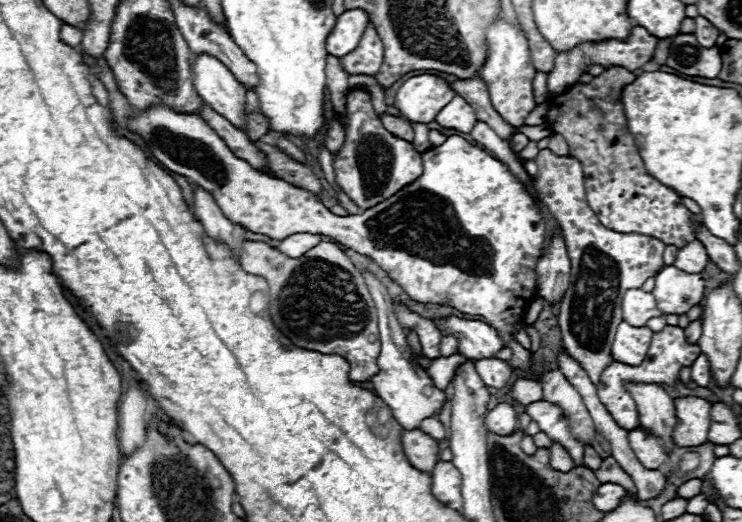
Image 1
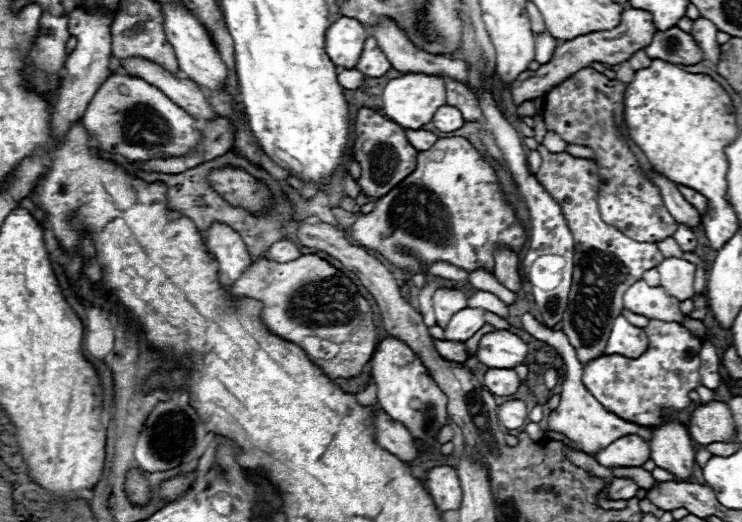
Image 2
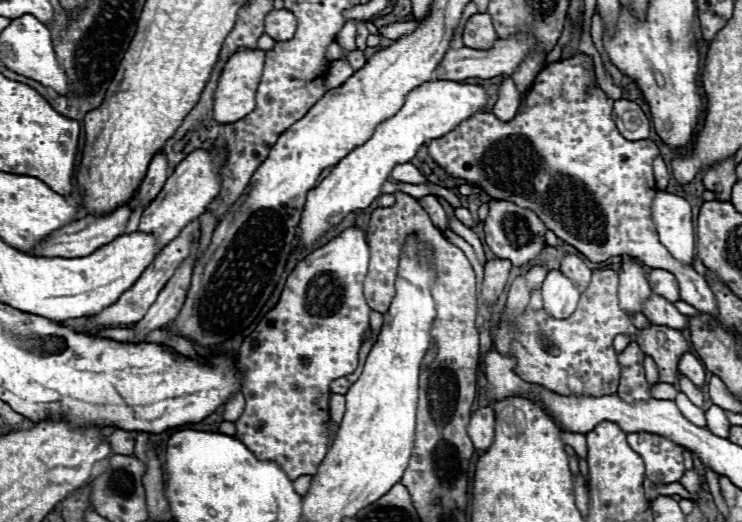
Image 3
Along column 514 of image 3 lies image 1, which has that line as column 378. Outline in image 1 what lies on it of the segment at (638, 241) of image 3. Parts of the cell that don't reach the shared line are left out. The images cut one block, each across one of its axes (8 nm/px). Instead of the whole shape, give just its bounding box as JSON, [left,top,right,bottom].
[334,88,422,210]

